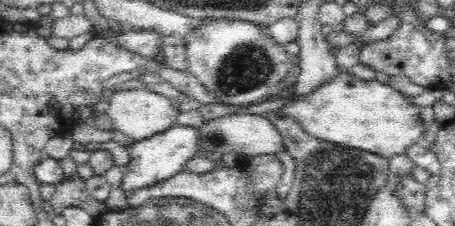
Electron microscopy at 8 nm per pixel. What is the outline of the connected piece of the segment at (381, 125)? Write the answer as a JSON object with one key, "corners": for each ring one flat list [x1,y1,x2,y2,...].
{"corners":[[340,73,316,88,308,96,297,96,284,104,280,111,300,123,302,130,324,142,344,144,381,157,404,154,424,135,420,109,407,96,378,80,363,80,353,74]]}

